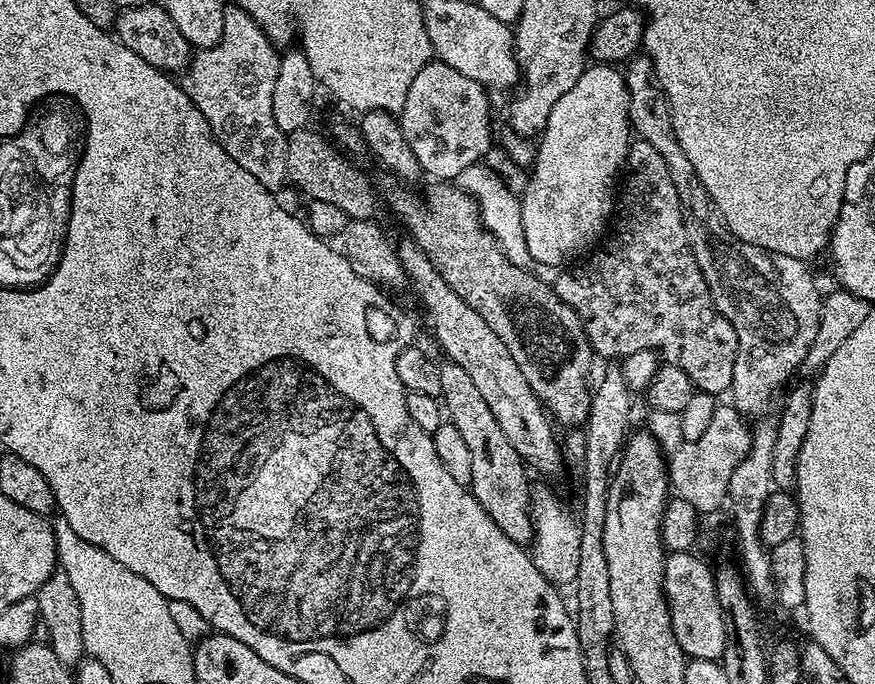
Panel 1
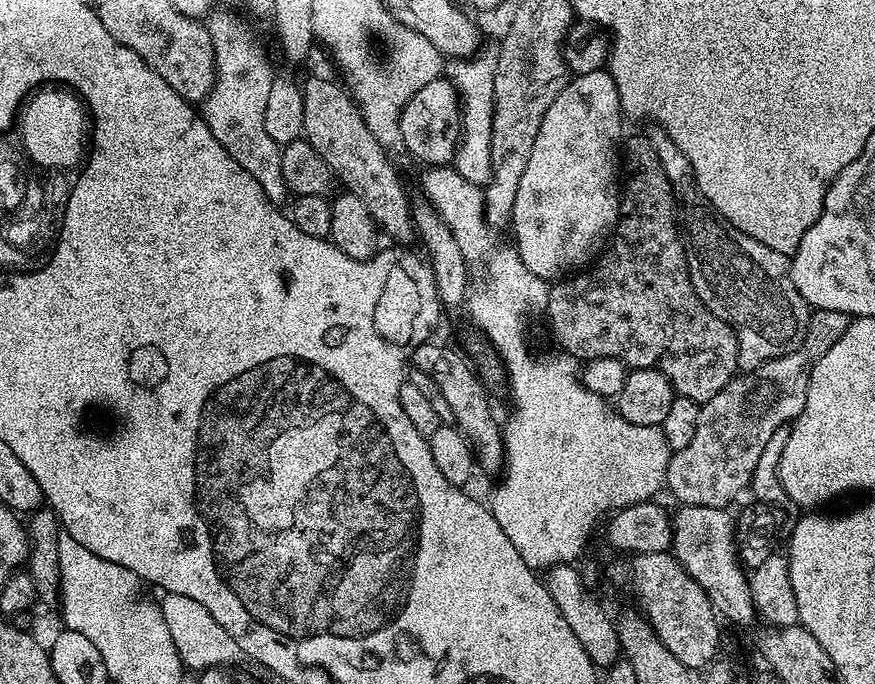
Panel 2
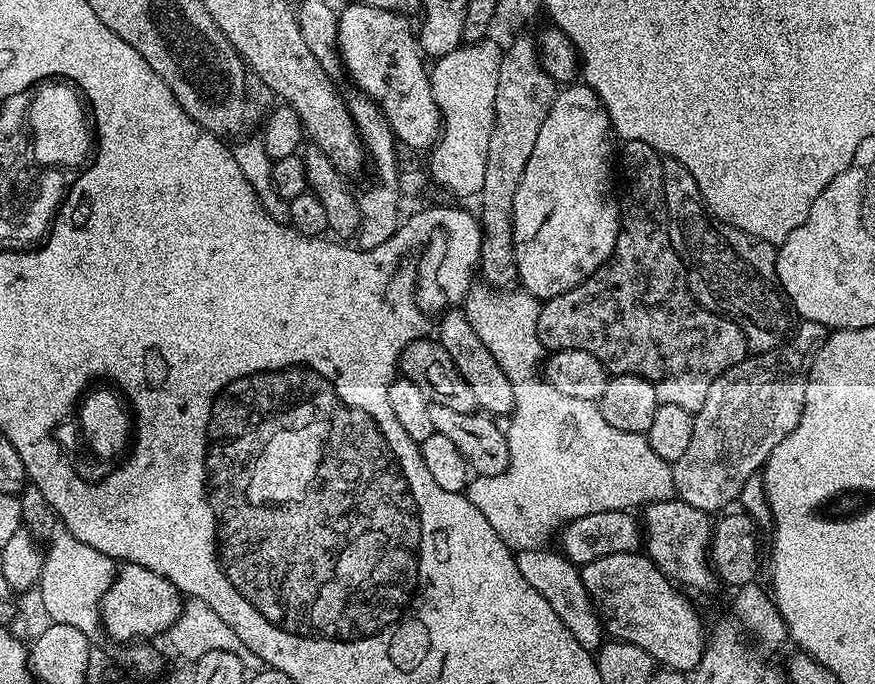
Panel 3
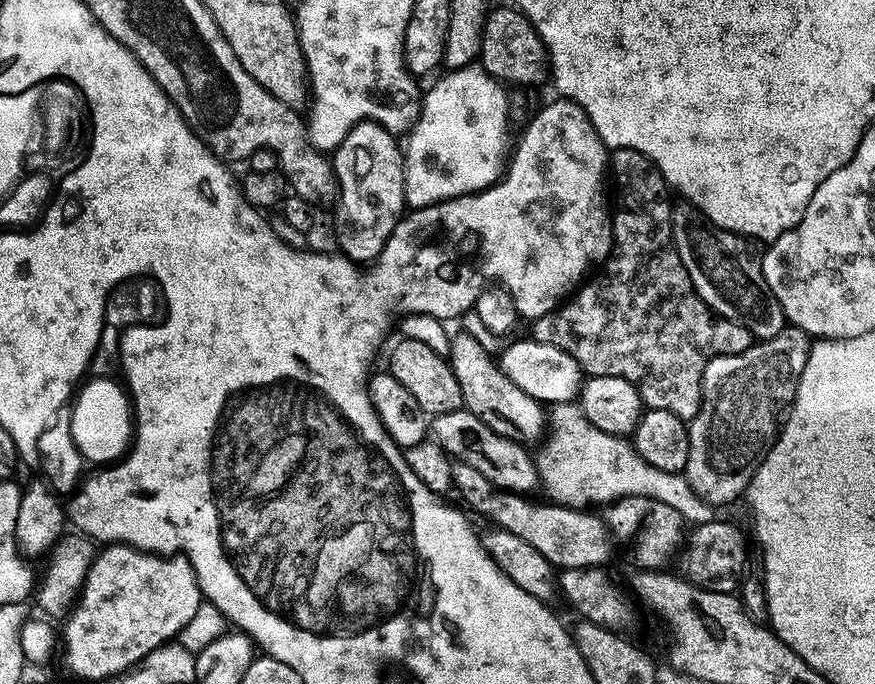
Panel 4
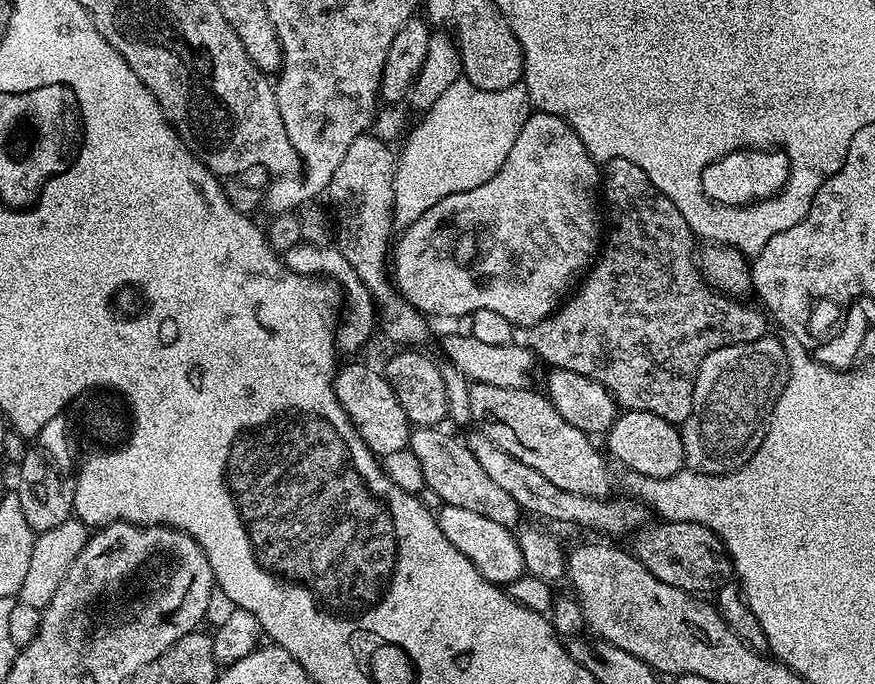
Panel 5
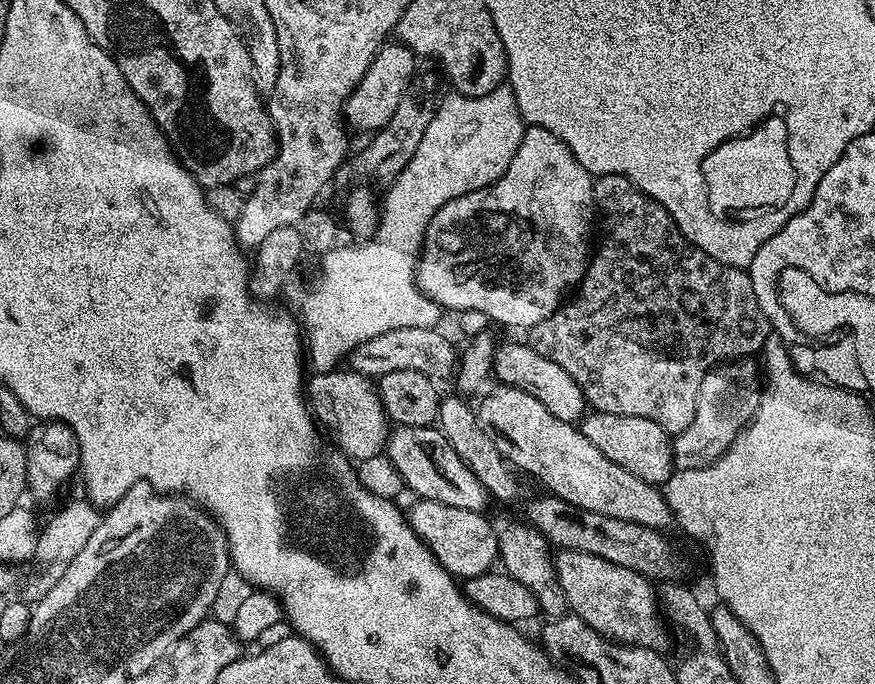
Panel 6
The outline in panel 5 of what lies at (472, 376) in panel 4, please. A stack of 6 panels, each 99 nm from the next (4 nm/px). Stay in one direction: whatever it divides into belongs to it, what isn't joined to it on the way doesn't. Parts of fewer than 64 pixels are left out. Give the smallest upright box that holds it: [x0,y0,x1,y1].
[470,383,613,498]

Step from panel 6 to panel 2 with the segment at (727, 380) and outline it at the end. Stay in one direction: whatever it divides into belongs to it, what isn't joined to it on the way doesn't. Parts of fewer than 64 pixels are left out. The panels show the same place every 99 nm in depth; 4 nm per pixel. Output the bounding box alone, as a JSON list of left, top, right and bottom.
[666,309,850,508]

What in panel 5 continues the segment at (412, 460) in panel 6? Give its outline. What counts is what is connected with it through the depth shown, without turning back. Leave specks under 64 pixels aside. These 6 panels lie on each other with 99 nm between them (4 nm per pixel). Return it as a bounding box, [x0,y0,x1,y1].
[410,427,522,529]

